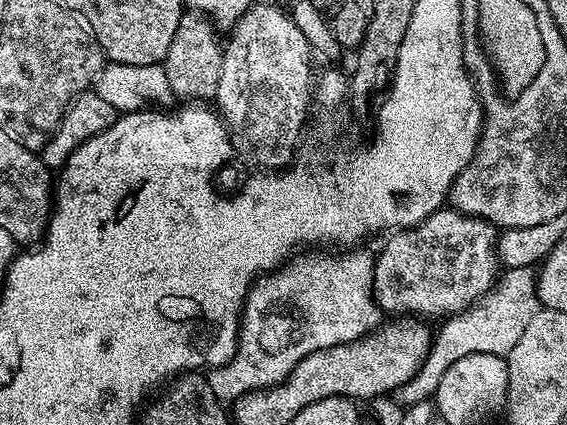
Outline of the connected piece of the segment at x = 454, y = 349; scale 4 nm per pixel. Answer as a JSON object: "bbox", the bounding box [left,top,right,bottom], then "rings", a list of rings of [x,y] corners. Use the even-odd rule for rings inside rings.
{"bbox":[399,267,542,404],"rings":[[[511,267],[500,272],[496,284],[477,300],[467,311],[448,316],[441,327],[441,332],[436,332],[432,340],[429,356],[421,366],[415,378],[404,383],[399,388],[402,404],[432,400],[437,394],[439,381],[463,357],[471,353],[495,353],[508,356],[515,345],[519,345],[519,337],[523,337],[527,325],[531,325],[531,317],[542,310],[541,299],[537,296],[537,276],[533,267]]]}

